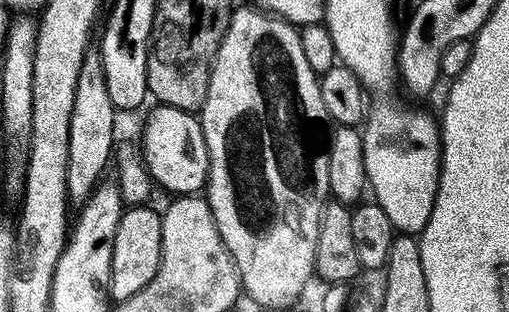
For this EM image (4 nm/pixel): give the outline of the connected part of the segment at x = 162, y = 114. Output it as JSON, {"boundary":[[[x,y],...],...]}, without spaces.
{"boundary":[[[163,104],[143,119],[142,157],[146,173],[172,196],[192,196],[205,189],[208,180],[208,149],[199,117],[187,110]]]}

